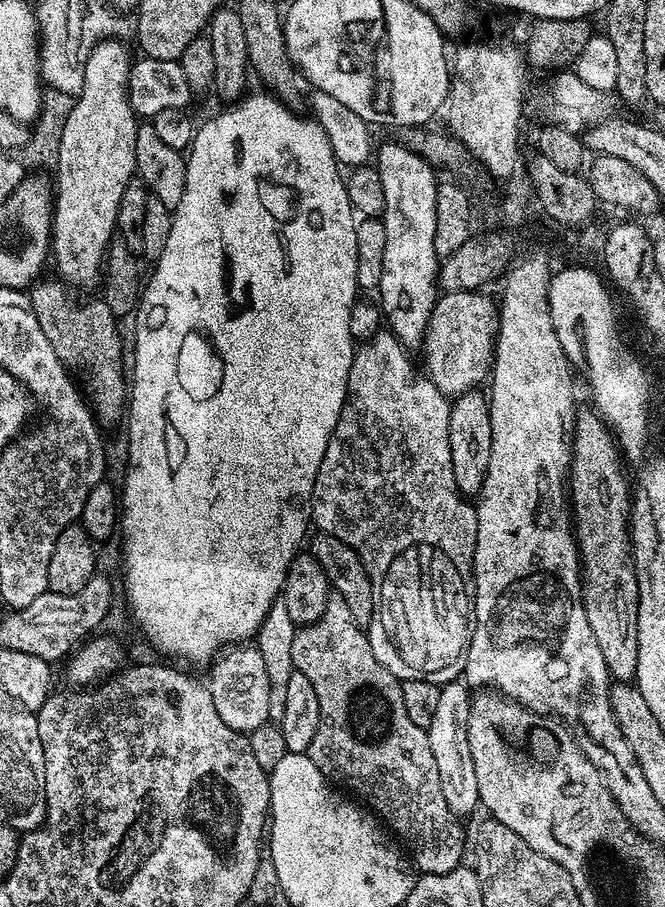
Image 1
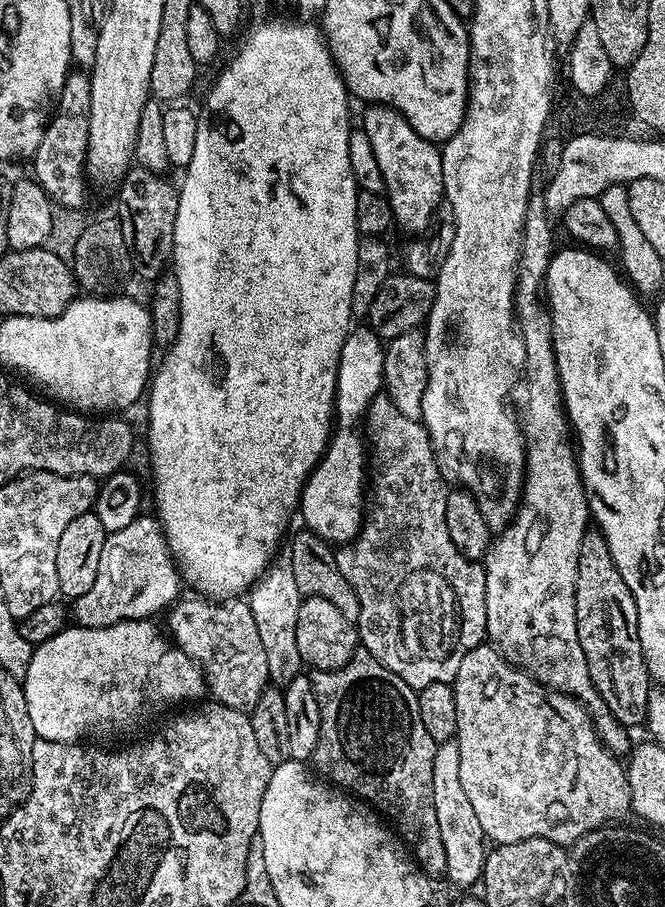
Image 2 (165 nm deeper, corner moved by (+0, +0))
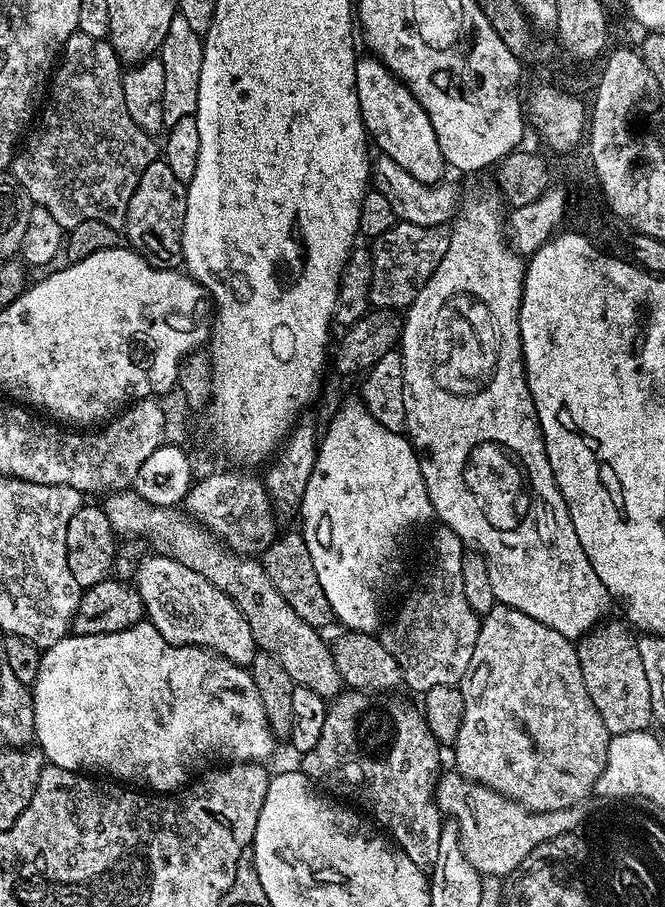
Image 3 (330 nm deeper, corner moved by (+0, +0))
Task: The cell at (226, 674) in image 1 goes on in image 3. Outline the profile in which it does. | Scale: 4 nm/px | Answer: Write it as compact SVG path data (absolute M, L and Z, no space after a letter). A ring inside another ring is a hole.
M148 554L136 568L134 587L142 598L147 619L171 644L207 648L241 666L251 665L256 657L254 634L250 634L242 610L218 586L210 586L202 574L194 574L190 566L182 566L182 562L174 562L168 556Z

